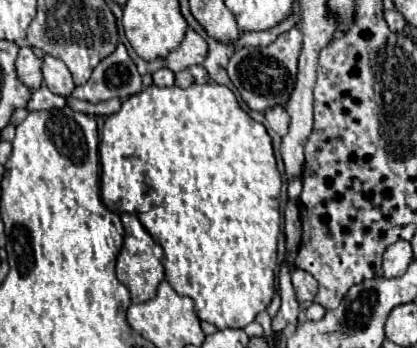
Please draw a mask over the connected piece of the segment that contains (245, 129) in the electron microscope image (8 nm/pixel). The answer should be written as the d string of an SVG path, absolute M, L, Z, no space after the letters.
M192 84L188 88L180 86L170 86L170 88L158 88L158 86L148 86L142 92L126 98L122 102L122 108L116 114L110 114L104 122L102 128L102 140L100 140L100 164L102 164L102 178L100 178L100 192L102 192L102 202L108 206L108 210L116 214L136 214L142 226L150 232L154 242L164 250L162 264L166 270L166 280L170 286L180 294L180 296L190 296L194 300L194 310L196 316L204 322L210 322L218 326L220 330L224 328L244 328L250 322L256 320L260 312L264 312L276 292L274 278L276 278L276 268L278 268L277 244L278 234L282 230L282 217L278 212L278 196L280 196L280 186L282 180L278 168L276 168L276 158L272 150L272 140L266 132L266 128L252 120L238 104L236 96L232 94L230 88L222 84Z

